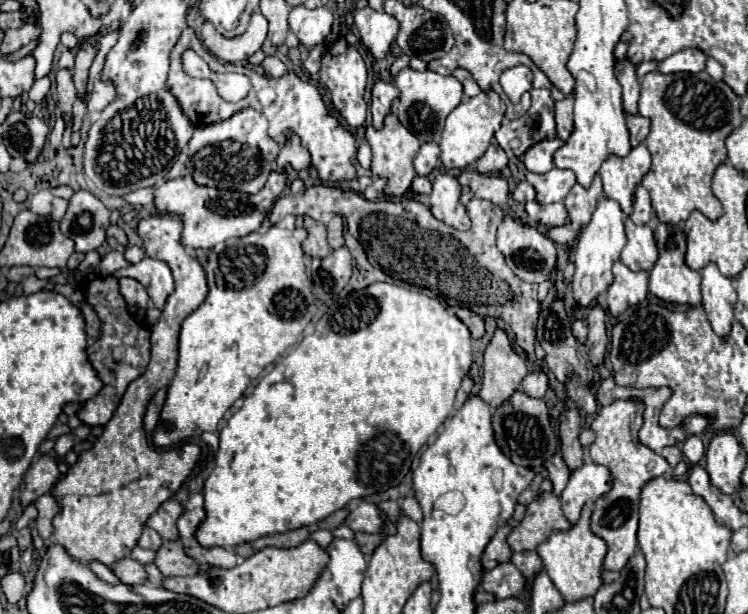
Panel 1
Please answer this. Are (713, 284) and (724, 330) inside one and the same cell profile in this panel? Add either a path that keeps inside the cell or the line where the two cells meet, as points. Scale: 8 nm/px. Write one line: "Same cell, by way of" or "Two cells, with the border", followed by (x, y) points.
Same cell, by way of (725, 327)

